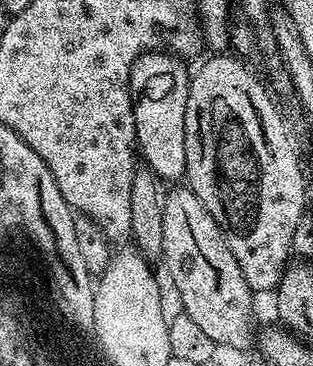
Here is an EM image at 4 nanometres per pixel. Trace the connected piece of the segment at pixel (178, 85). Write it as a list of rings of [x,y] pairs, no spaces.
[[[152,50],[141,53],[132,65],[128,91],[132,94],[132,111],[136,125],[136,144],[143,165],[155,174],[157,179],[185,177],[186,168],[186,100],[188,99],[188,83],[190,70],[187,70],[185,59],[164,50]]]

